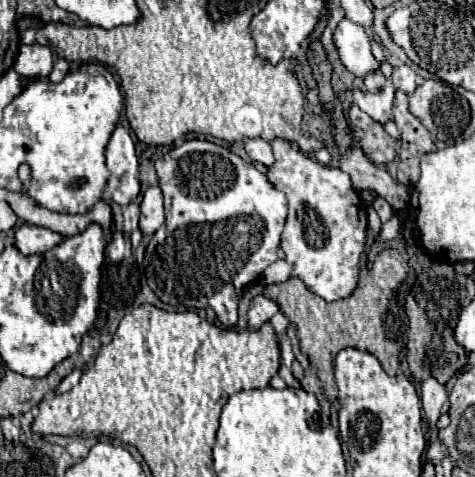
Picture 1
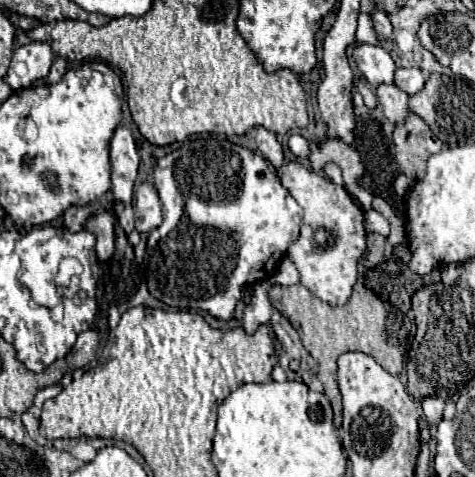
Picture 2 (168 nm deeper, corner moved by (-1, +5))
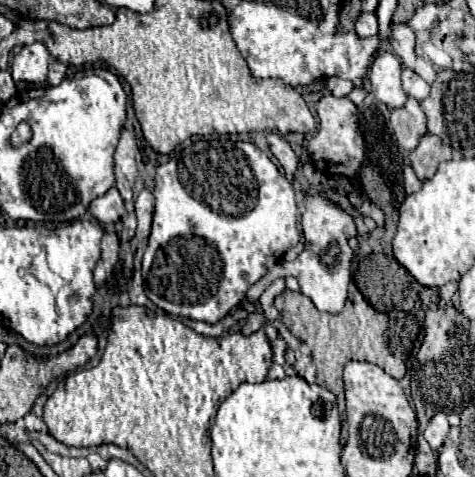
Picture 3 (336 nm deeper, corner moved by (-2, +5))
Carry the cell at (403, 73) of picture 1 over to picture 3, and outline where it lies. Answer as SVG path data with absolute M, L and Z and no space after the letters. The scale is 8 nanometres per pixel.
M403 68L401 80L403 80L403 90L405 90L409 96L413 96L413 98L419 100L419 102L421 102L423 98L427 98L431 86L429 86L421 76L417 76L413 70Z

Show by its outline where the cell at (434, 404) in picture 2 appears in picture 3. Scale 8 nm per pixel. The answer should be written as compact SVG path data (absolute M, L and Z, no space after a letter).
M439 412L439 414L435 414L435 416L431 418L431 422L429 422L429 426L425 428L425 434L423 434L423 436L425 436L425 440L429 442L429 446L437 452L437 450L443 446L447 434L449 434L447 414Z

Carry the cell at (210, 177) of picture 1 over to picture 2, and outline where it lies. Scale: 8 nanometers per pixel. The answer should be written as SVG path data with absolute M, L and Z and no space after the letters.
M198 138L198 140L192 140L190 144L178 148L176 152L172 154L166 154L164 158L158 160L156 164L156 170L154 170L154 186L160 194L160 200L162 200L162 214L164 214L164 222L150 232L148 236L148 290L154 298L158 298L160 302L172 306L172 308L182 308L182 310L208 310L214 318L220 318L220 320L230 320L234 316L234 308L236 308L236 302L240 300L242 296L242 286L246 282L258 282L258 280L264 280L268 278L270 270L274 268L276 262L282 260L282 256L286 254L286 248L288 244L292 242L292 236L296 238L298 236L298 226L300 226L300 206L298 202L288 194L286 188L282 188L278 176L276 176L276 170L268 164L268 160L264 160L260 154L254 154L242 146L236 146L228 140L214 140L214 138Z

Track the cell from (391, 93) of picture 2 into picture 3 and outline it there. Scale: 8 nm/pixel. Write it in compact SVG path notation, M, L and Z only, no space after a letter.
M409 98L405 108L391 110L387 126L391 129L398 146L405 152L415 150L415 146L419 144L419 138L427 132L425 114L415 98Z

